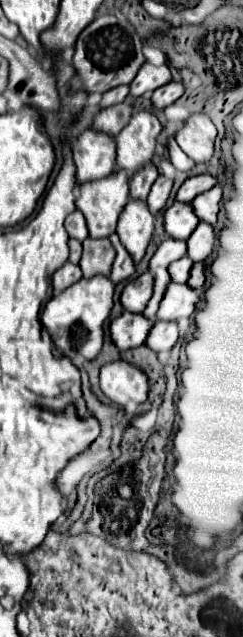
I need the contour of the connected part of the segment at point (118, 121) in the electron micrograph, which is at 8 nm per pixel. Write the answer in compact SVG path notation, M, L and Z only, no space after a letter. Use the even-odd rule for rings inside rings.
M129 97L129 101L121 103L121 105L113 105L113 107L107 107L103 109L95 121L93 121L93 131L99 131L99 133L107 133L109 137L117 137L119 131L129 123L131 119L131 103L133 103L133 97Z

